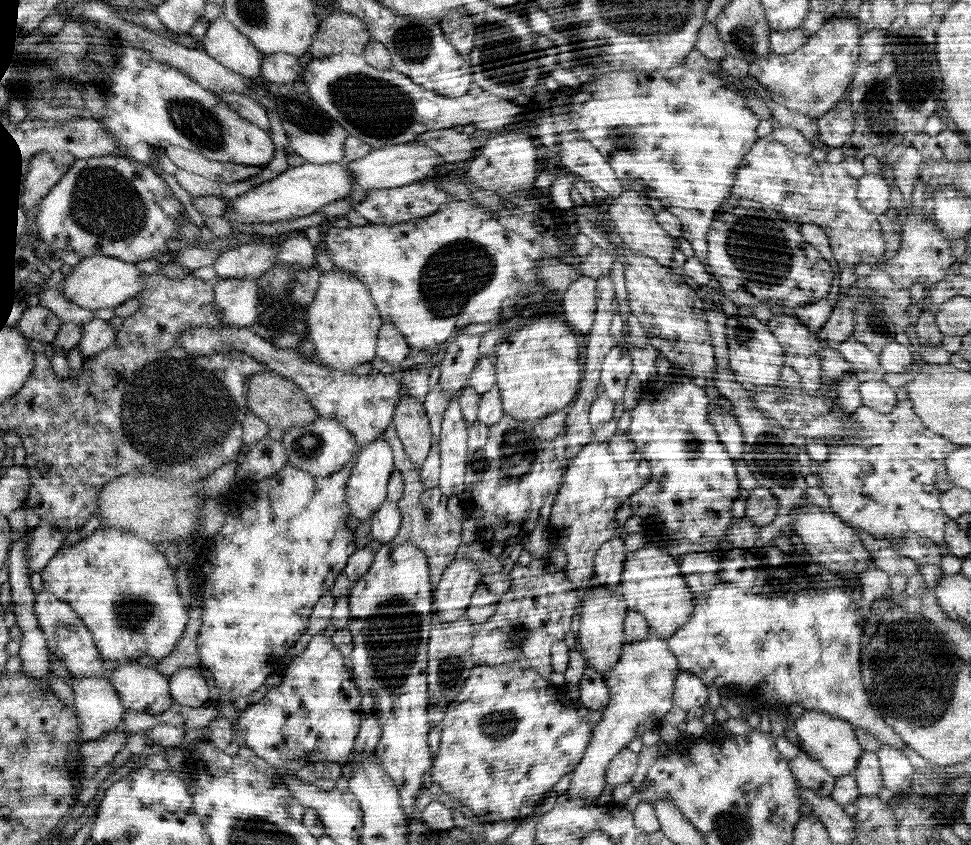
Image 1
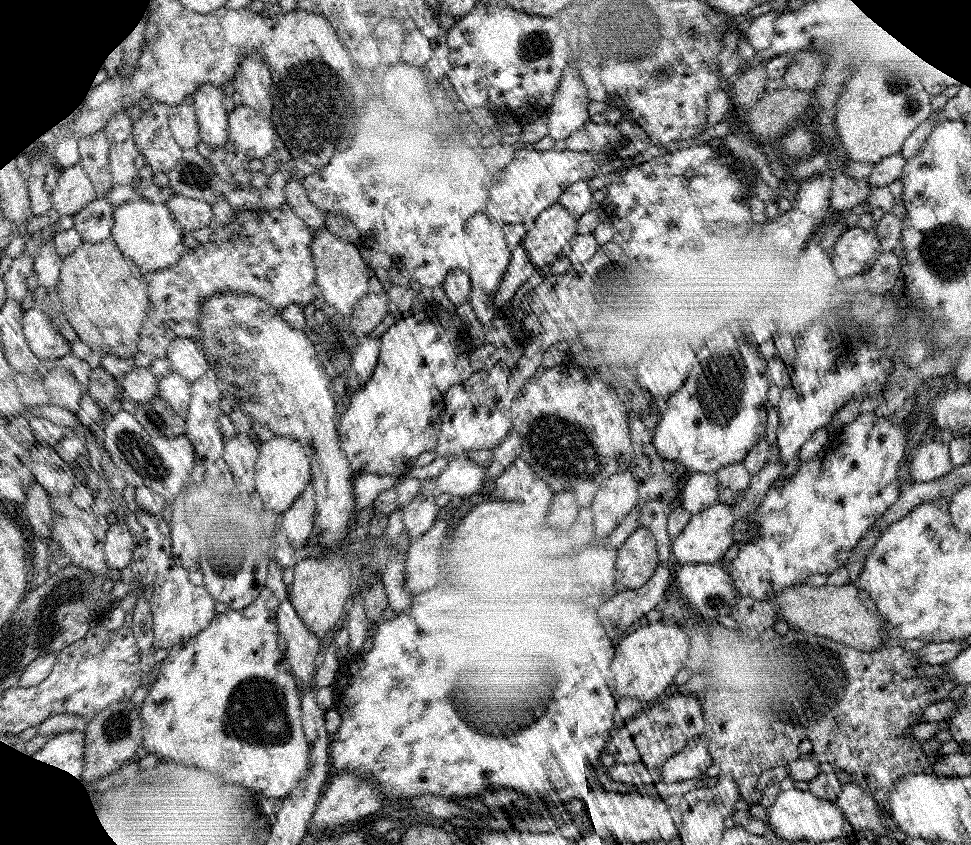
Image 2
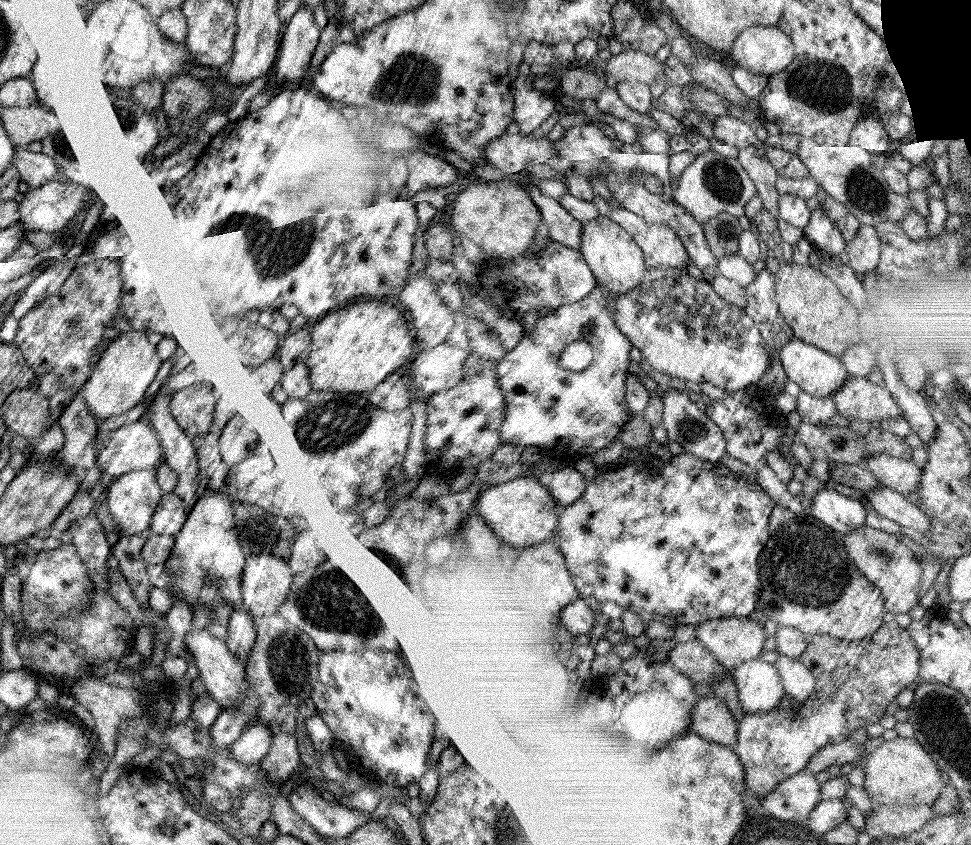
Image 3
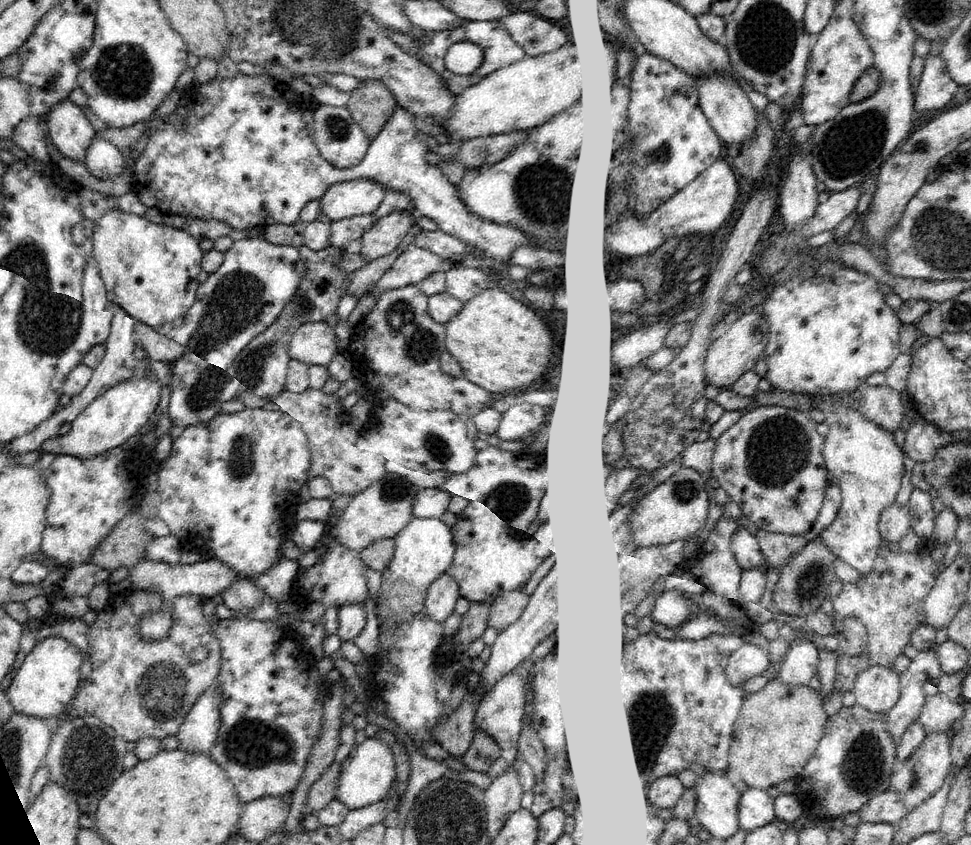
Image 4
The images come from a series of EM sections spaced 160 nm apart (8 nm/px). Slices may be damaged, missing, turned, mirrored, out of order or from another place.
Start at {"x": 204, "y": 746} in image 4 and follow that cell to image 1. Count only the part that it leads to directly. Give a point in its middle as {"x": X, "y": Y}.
{"x": 673, "y": 822}

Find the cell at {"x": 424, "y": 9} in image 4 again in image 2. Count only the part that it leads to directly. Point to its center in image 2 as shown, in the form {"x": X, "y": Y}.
{"x": 692, "y": 759}

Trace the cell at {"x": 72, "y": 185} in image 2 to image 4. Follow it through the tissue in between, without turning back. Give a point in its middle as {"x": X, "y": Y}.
{"x": 764, "y": 842}

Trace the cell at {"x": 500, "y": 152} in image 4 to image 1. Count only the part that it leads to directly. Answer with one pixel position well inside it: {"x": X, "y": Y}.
{"x": 394, "y": 348}

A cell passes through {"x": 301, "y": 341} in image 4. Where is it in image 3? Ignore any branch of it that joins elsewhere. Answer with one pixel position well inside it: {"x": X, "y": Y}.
{"x": 267, "y": 577}

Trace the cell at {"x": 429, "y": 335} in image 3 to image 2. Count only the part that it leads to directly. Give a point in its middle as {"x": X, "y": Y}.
{"x": 420, "y": 573}

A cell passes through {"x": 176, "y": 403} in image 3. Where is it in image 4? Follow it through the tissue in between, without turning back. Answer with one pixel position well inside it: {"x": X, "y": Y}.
{"x": 385, "y": 235}

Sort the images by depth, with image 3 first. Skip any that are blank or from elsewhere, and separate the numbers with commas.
3, 2, 1, 4

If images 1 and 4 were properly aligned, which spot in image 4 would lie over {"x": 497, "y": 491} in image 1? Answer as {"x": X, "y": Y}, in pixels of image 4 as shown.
{"x": 383, "y": 345}

